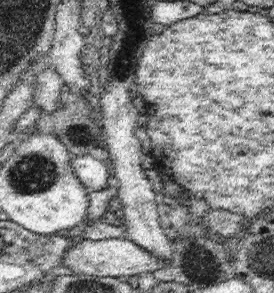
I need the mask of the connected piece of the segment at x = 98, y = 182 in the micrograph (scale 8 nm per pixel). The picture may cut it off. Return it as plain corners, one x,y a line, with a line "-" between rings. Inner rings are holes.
92,155
72,158
71,165
76,178
86,187
100,191
108,186
112,172
105,162
94,159

